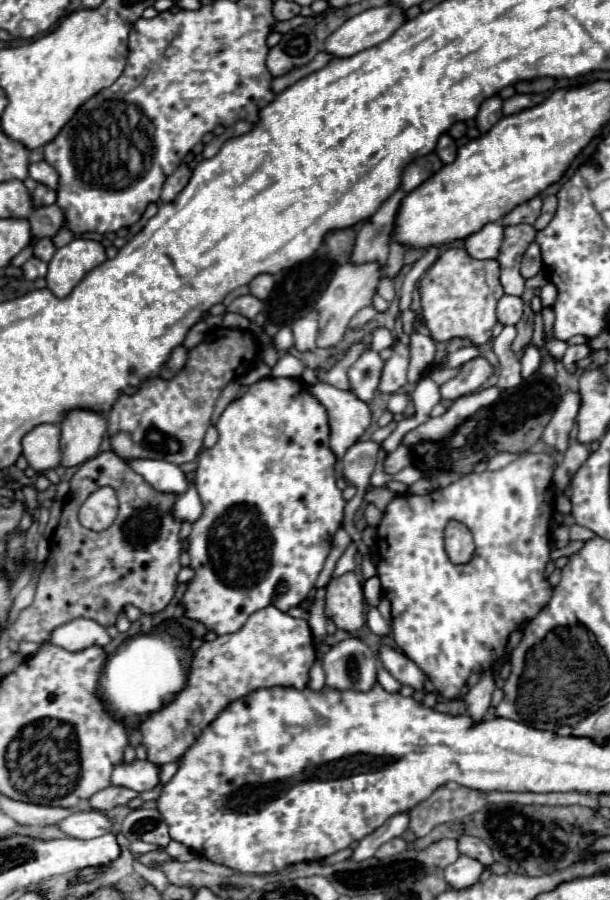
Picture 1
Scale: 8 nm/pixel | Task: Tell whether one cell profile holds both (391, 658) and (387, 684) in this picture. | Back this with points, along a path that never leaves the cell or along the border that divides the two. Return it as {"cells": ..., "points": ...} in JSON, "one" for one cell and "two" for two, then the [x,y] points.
{"cells":"two","points":[[379,665],[385,666],[385,669],[402,686]]}

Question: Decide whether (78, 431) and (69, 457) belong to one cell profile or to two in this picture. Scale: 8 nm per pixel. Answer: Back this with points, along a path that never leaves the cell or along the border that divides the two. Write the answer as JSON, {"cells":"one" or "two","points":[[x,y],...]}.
{"cells":"one","points":[[74,450]]}

